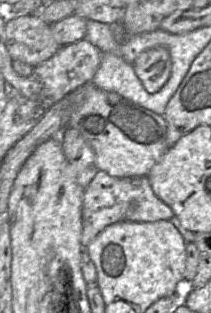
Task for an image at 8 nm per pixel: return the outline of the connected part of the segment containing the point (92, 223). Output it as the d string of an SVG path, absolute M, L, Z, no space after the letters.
M99 170L84 192L81 245L85 250L106 227L118 222L168 221L174 216L172 209L155 195L146 176L118 178Z

